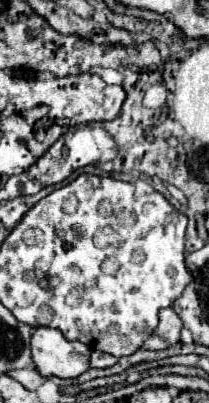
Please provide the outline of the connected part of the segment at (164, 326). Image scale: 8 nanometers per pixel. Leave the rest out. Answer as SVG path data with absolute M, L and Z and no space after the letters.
M165 308L159 312L159 326L153 330L153 334L145 340L145 350L165 350L179 342L179 332L183 328L181 318L175 314L173 308Z

